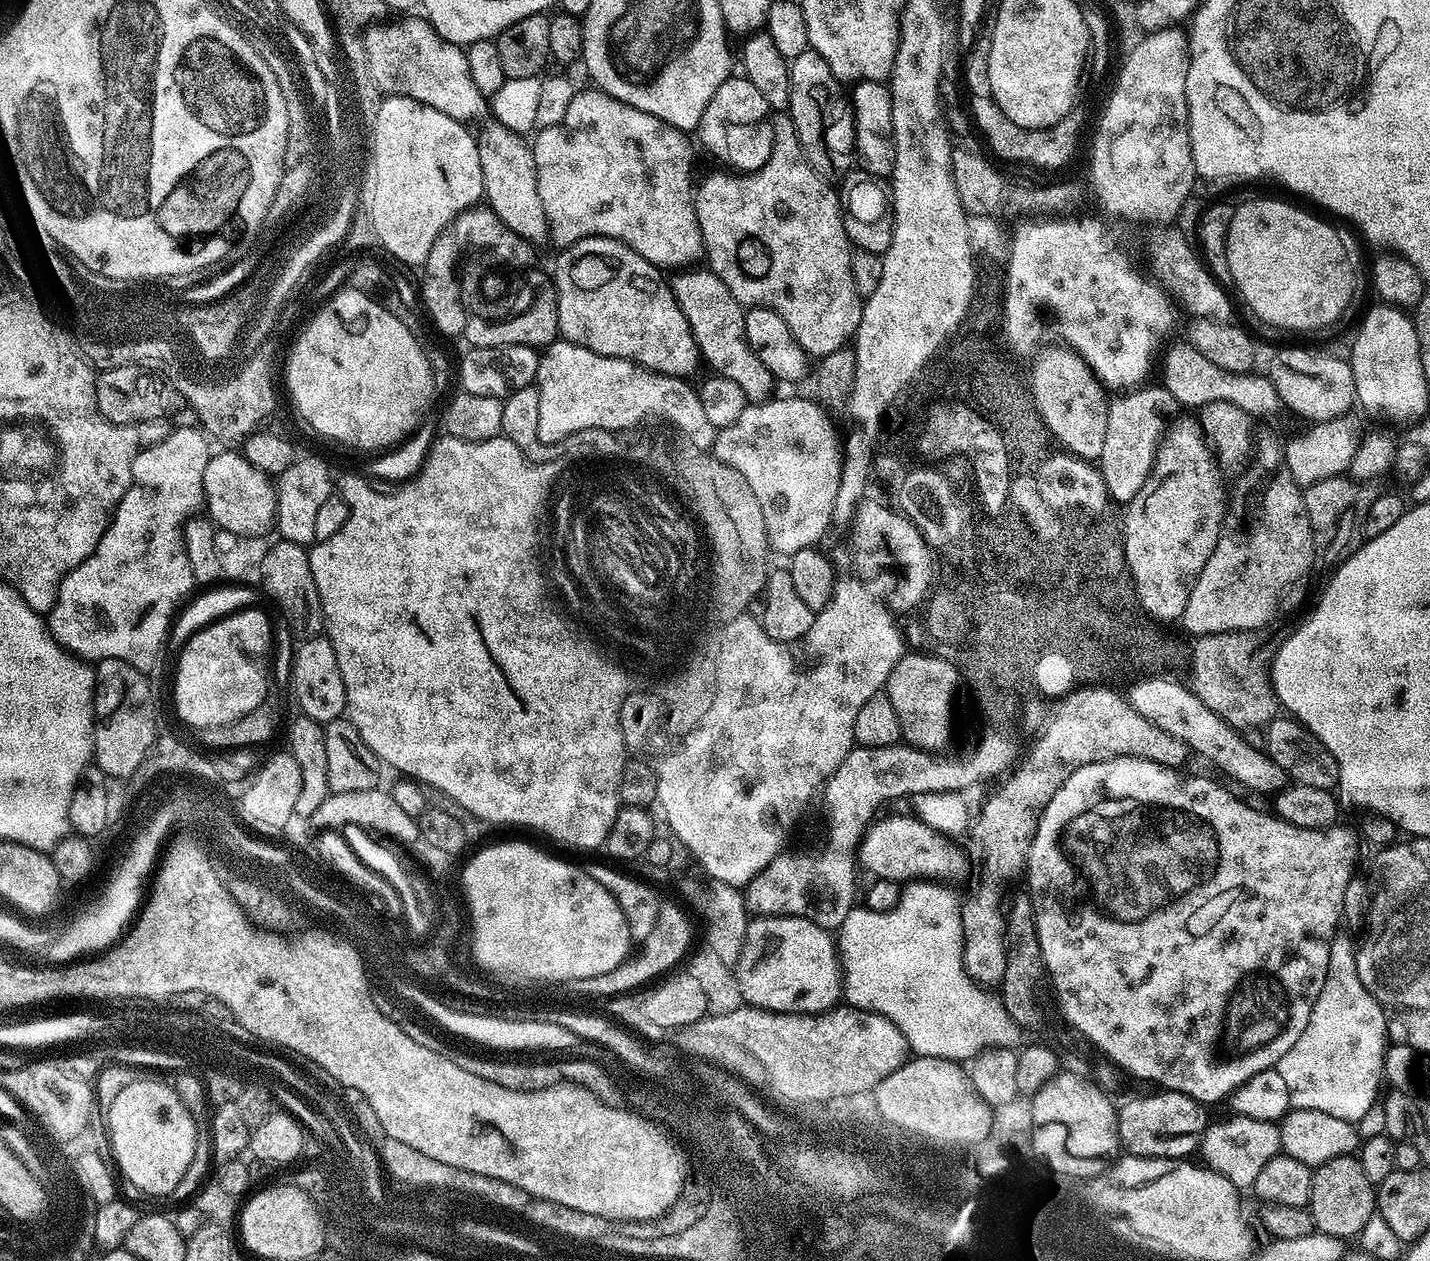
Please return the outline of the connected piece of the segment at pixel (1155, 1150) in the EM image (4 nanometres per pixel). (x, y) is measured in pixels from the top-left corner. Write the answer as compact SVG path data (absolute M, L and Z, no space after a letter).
M1156 1090L1153 1096L1128 1100L1118 1108L1116 1129L1121 1149L1129 1156L1153 1156L1163 1160L1188 1158L1200 1147L1202 1133L1210 1123L1205 1105L1181 1092Z

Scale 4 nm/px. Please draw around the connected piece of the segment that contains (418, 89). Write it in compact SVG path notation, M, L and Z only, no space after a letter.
M412 14L407 18L392 18L396 20L390 21L389 24L376 22L369 27L372 29L364 36L363 59L366 61L366 72L371 76L378 76L378 74L390 74L388 70L396 70L396 86L400 84L406 90L404 95L406 98L414 98L426 106L434 106L434 110L442 110L442 114L455 120L469 122L468 120L489 118L490 104L482 94L482 90L478 90L478 86L474 84L467 51L461 45L451 44L449 40L439 36L427 19L417 16Z

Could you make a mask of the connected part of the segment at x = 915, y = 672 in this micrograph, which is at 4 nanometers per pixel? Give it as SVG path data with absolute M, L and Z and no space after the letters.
M901 656L900 661L894 665L886 685L886 695L900 719L903 739L911 747L925 750L940 748L954 734L954 727L948 723L952 690L952 668L945 667L945 664L937 663L936 660L908 660Z

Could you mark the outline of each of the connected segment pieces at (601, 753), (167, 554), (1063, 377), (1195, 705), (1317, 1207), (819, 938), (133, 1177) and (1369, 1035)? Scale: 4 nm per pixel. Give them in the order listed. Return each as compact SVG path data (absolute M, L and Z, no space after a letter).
M447 434L441 435L432 441L431 447L421 465L420 471L409 480L405 480L399 486L393 487L393 492L379 492L376 488L371 488L366 481L354 473L348 472L338 480L338 496L348 503L348 517L344 520L344 525L337 532L332 532L324 541L313 543L307 549L310 570L314 574L314 586L318 590L318 598L322 606L324 615L323 631L328 637L328 641L334 646L334 658L338 658L338 670L342 670L342 682L346 686L346 709L347 719L352 721L352 725L362 734L362 742L374 750L374 754L385 765L400 771L399 775L404 778L411 778L420 784L429 784L442 794L454 798L462 810L466 810L477 821L485 820L488 824L517 824L520 828L533 828L536 832L541 832L544 836L549 836L552 840L561 840L564 844L569 844L572 848L597 848L603 845L606 834L610 826L614 826L614 818L622 807L620 802L620 779L624 763L620 760L620 728L616 728L616 708L620 701L620 692L616 688L615 682L608 680L608 668L600 664L600 660L580 656L576 644L564 636L564 628L544 612L544 604L540 604L540 587L536 585L536 575L532 573L532 516L536 516L536 504L540 504L540 496L544 496L544 488L548 488L548 480L552 480L552 472L560 468L560 464L547 464L544 468L527 468L528 458L520 457L518 446L510 442L503 434L483 440L482 442L466 442Z
M177 427L170 434L170 438L166 438L157 444L141 447L140 451L137 452L134 458L134 466L132 467L132 484L126 490L126 494L116 511L113 512L112 521L108 524L108 529L102 538L102 542L98 542L94 554L90 554L90 558L86 558L86 562L82 562L82 566L70 570L70 574L66 574L64 579L60 581L56 604L52 607L51 612L47 613L48 631L60 643L60 647L67 648L72 655L79 656L85 662L121 660L130 666L134 666L134 670L145 674L152 674L152 671L159 666L160 655L164 652L164 643L167 645L170 640L172 621L181 605L189 599L190 593L188 591L194 588L194 581L190 574L190 562L186 558L184 525L199 513L196 512L199 508L201 511L204 504L204 471L208 465L208 457L210 455L207 443L209 444L209 441L206 439L205 433L200 432L199 429L186 430L185 428Z
M1071 348L1056 349L1049 359L1037 365L1036 395L1047 416L1059 433L1058 439L1065 442L1067 451L1089 462L1099 461L1102 446L1106 446L1106 418L1109 397L1104 397L1105 385L1092 373L1091 366Z
M1149 678L1138 680L1127 689L1127 692L1127 703L1140 715L1141 721L1147 722L1151 727L1168 733L1171 739L1180 740L1191 751L1193 748L1198 755L1205 756L1214 767L1221 768L1228 776L1233 776L1240 783L1237 785L1241 789L1259 794L1275 794L1285 787L1286 777L1282 766L1275 764L1268 756L1267 751L1248 745L1243 735L1237 729L1230 727L1218 714L1214 714L1210 710L1210 706L1206 706L1202 702L1200 695L1192 692L1179 679Z
M1355 1155L1330 1158L1330 1162L1315 1165L1307 1209L1312 1213L1315 1231L1341 1238L1359 1237L1362 1226L1377 1215L1376 1188L1366 1178Z
M756 916L746 926L741 987L745 1005L794 1015L830 1011L842 1000L842 969L833 933L801 916Z
M163 1080L130 1083L106 1106L108 1140L120 1172L148 1196L168 1196L181 1187L194 1158L192 1122L173 1085Z
M1343 930L1333 935L1326 982L1322 982L1322 990L1310 1014L1310 1022L1306 1022L1302 1038L1298 1038L1298 1042L1294 1042L1294 1046L1290 1046L1290 1050L1286 1050L1286 1054L1282 1054L1276 1064L1278 1074L1282 1074L1282 1079L1286 1081L1286 1090L1290 1090L1292 1108L1322 1110L1322 1114L1331 1114L1334 1118L1342 1118L1351 1124L1356 1124L1372 1106L1377 1105L1381 1095L1380 1082L1384 1076L1385 1051L1390 1044L1389 1017L1384 1014L1385 1005L1374 999L1366 986L1362 986L1362 978L1358 978L1356 949L1354 940L1352 944L1351 938Z

